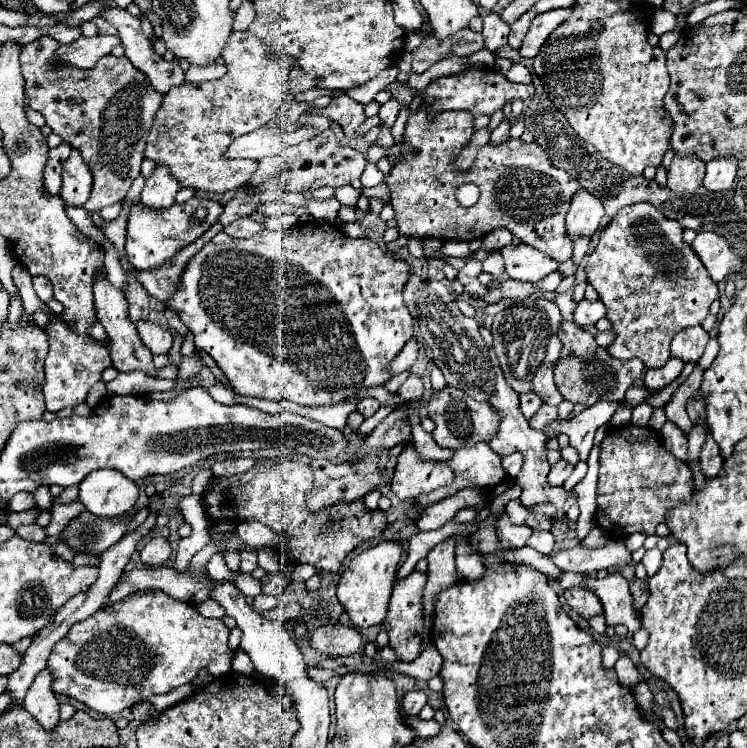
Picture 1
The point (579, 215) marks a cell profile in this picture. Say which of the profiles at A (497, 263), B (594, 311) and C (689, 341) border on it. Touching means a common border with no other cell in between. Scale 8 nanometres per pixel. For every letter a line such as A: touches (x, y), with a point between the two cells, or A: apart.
A: apart
B: apart
C: apart

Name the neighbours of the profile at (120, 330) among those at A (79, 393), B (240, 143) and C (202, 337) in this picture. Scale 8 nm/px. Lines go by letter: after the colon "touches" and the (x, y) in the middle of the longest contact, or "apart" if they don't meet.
A: touches (109, 357)
B: apart
C: apart

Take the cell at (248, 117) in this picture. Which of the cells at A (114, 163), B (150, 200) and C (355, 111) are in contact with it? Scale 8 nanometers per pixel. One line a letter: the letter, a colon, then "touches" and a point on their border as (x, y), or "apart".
A: touches (151, 126)
B: touches (170, 174)
C: apart

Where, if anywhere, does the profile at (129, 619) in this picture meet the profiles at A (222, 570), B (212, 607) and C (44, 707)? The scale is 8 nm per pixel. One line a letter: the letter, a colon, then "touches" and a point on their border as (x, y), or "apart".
A: apart
B: touches (204, 615)
C: touches (52, 681)

